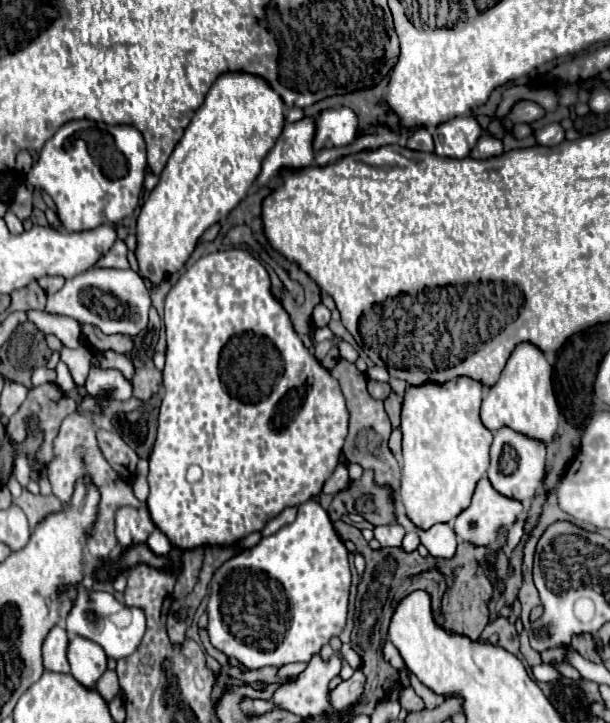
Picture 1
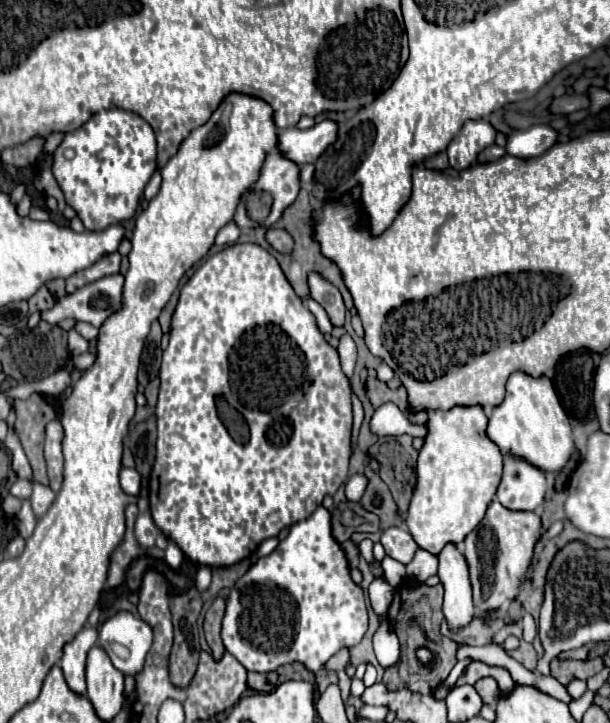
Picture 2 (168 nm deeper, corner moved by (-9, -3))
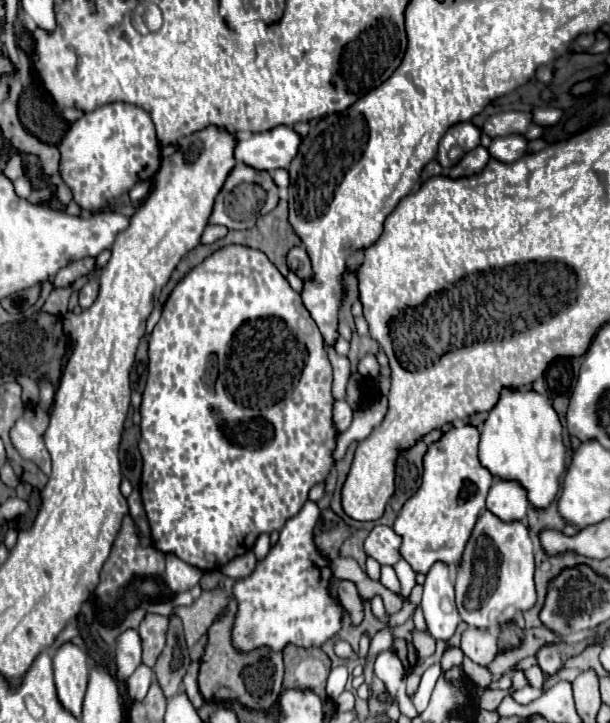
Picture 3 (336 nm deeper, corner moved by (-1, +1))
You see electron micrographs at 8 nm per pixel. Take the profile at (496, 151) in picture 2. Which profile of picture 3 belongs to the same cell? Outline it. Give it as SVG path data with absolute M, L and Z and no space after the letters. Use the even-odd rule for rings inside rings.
M478 145L470 153L466 153L466 157L462 157L462 161L458 161L458 165L454 165L448 175L458 179L458 177L470 177L474 173L480 173L486 167L488 159L490 159L488 151L482 145Z

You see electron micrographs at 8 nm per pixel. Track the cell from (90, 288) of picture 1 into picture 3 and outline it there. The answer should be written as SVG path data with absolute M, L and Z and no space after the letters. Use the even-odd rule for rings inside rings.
M90 279L82 289L80 289L80 307L88 309L98 297L98 281Z

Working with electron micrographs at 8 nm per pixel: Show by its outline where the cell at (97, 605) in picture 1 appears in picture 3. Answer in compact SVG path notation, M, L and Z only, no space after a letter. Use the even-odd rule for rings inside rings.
M128 629L116 641L116 663L118 663L118 679L124 683L128 675L142 663L142 647L138 631Z

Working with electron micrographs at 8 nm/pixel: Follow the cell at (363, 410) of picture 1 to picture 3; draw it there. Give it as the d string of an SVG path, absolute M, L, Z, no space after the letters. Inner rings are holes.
M418 441L412 449L402 451L398 457L396 493L390 499L390 505L396 513L418 491L418 487L422 483L422 457L424 457L426 449L428 449L428 445L424 441Z

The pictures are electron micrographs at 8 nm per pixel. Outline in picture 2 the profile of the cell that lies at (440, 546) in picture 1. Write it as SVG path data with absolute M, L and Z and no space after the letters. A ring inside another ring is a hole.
M446 545L446 549L442 549L438 559L440 559L438 577L444 585L444 617L446 617L448 625L452 627L452 631L456 631L456 629L468 625L474 617L474 603L470 597L470 573L466 569L466 557L462 557L462 553L456 545Z

